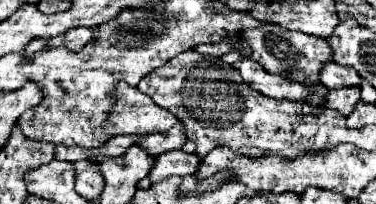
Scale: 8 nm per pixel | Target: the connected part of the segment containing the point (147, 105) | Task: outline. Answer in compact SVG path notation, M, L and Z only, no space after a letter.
M120 81L116 85L116 101L102 127L110 137L114 137L130 133L162 133L176 123L178 117L172 111L156 105L148 95Z

